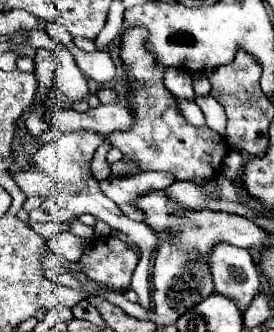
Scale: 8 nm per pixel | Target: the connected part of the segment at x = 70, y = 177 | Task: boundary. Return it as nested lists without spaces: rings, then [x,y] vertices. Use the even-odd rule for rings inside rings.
[[[79,130],[79,132],[59,132],[55,140],[43,144],[33,160],[35,166],[45,172],[55,184],[57,190],[55,194],[51,194],[39,210],[35,210],[35,222],[65,222],[69,218],[77,218],[81,214],[93,214],[99,220],[107,222],[115,232],[121,232],[123,236],[127,236],[141,252],[141,260],[137,264],[137,270],[133,274],[133,284],[131,288],[137,292],[137,296],[141,298],[149,298],[151,290],[147,290],[147,260],[151,258],[151,254],[159,248],[161,242],[161,234],[155,232],[151,226],[147,226],[145,222],[135,222],[131,218],[127,218],[111,200],[107,200],[103,196],[103,192],[99,190],[99,184],[95,180],[95,176],[91,174],[91,158],[95,154],[95,150],[105,142],[103,134],[91,132],[91,130]]]

